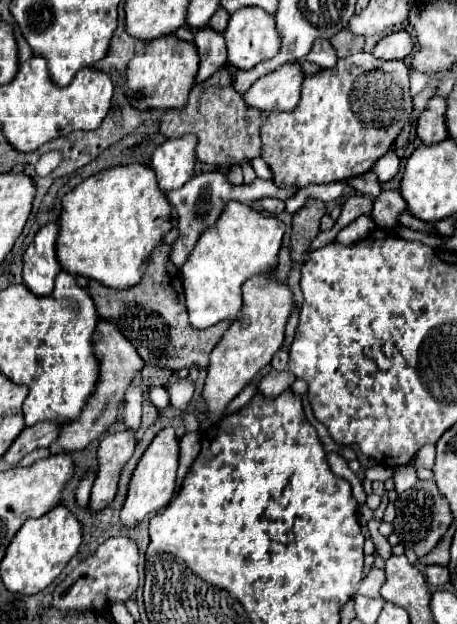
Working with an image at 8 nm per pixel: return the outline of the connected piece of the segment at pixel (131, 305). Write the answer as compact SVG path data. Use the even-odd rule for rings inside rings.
M162 244L160 248L156 248L156 252L152 252L148 272L144 274L144 280L140 284L126 290L112 290L96 280L90 280L88 292L96 304L100 320L118 326L118 330L136 348L146 364L170 368L174 372L190 368L192 364L198 364L198 368L206 368L208 354L224 336L230 322L224 320L206 330L194 330L188 324L182 274L170 260L170 248L170 244Z

